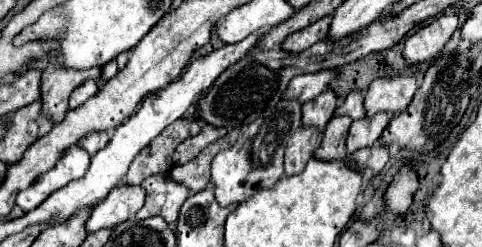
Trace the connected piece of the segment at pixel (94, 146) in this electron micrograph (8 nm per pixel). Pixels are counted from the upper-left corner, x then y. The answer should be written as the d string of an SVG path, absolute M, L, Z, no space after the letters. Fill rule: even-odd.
M102 131L102 133L90 133L84 139L80 139L78 145L82 149L86 149L90 155L96 155L96 151L100 151L102 147L108 145L108 139L110 139L110 135L106 131Z

